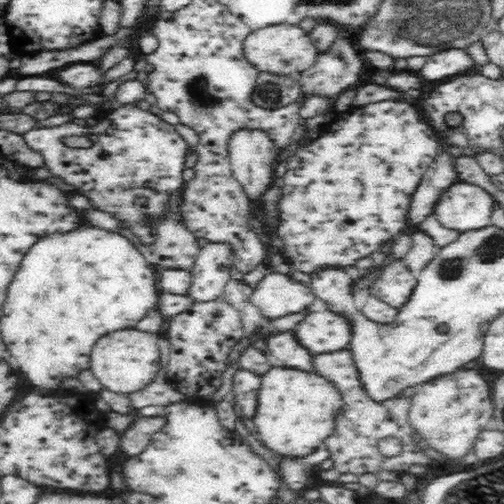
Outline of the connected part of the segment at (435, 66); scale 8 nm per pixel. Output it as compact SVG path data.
M448 50L448 52L440 52L428 57L424 68L419 72L422 80L436 82L436 80L444 80L450 76L468 72L470 68L477 67L466 50Z

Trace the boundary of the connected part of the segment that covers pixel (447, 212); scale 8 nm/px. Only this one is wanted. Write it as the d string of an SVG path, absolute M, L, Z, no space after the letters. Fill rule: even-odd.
M460 181L440 197L433 213L442 227L466 233L492 226L492 204L493 196L484 189Z

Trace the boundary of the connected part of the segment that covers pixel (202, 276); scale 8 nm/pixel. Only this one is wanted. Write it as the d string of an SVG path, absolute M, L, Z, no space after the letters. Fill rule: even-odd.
M209 242L199 250L198 258L195 259L186 297L192 299L192 304L220 298L226 283L236 276L230 247Z

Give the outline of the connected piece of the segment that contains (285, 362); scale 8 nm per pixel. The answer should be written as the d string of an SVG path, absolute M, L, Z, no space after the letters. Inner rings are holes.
M290 332L276 333L265 338L270 368L292 368L312 372L310 353L294 342Z

